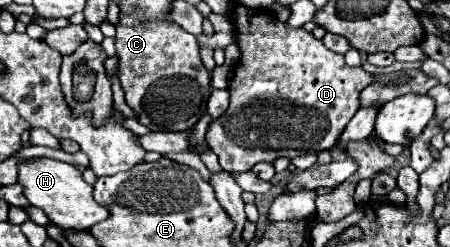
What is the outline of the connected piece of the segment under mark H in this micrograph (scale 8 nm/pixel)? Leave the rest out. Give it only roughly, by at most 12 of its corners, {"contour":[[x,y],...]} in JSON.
{"contour":[[56,159],[20,165],[18,183],[60,229],[110,217],[82,173]]}

